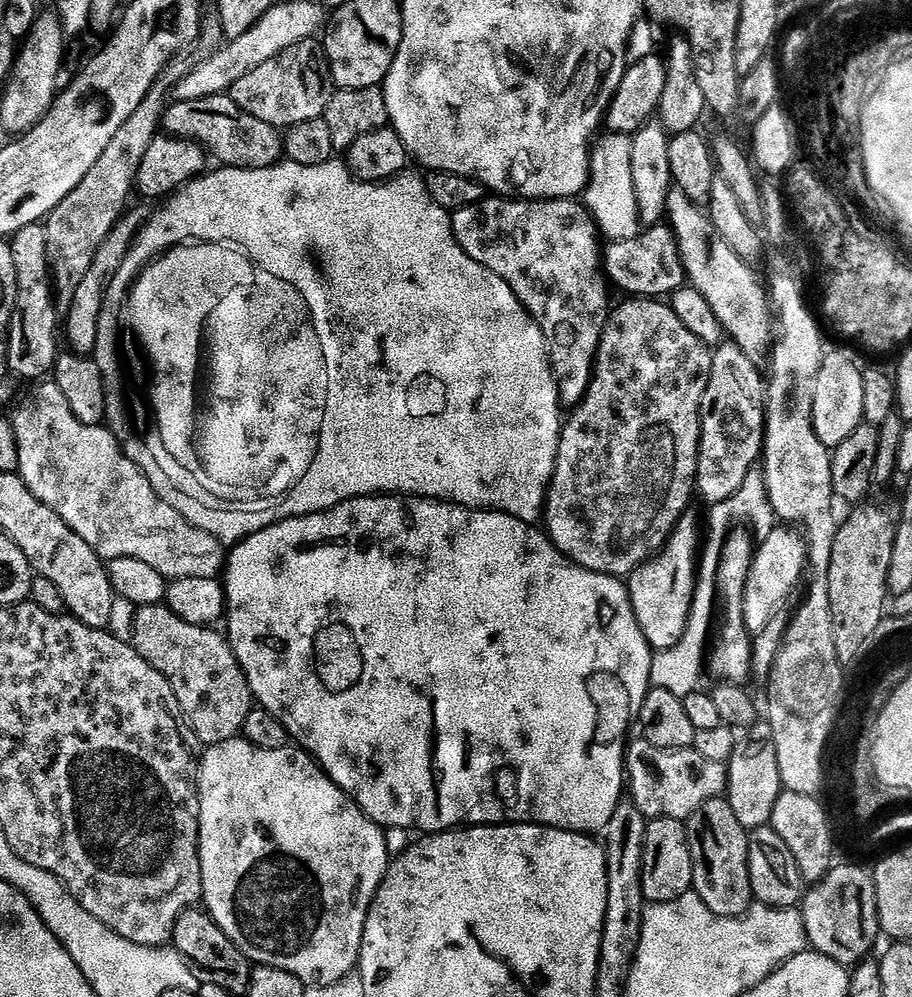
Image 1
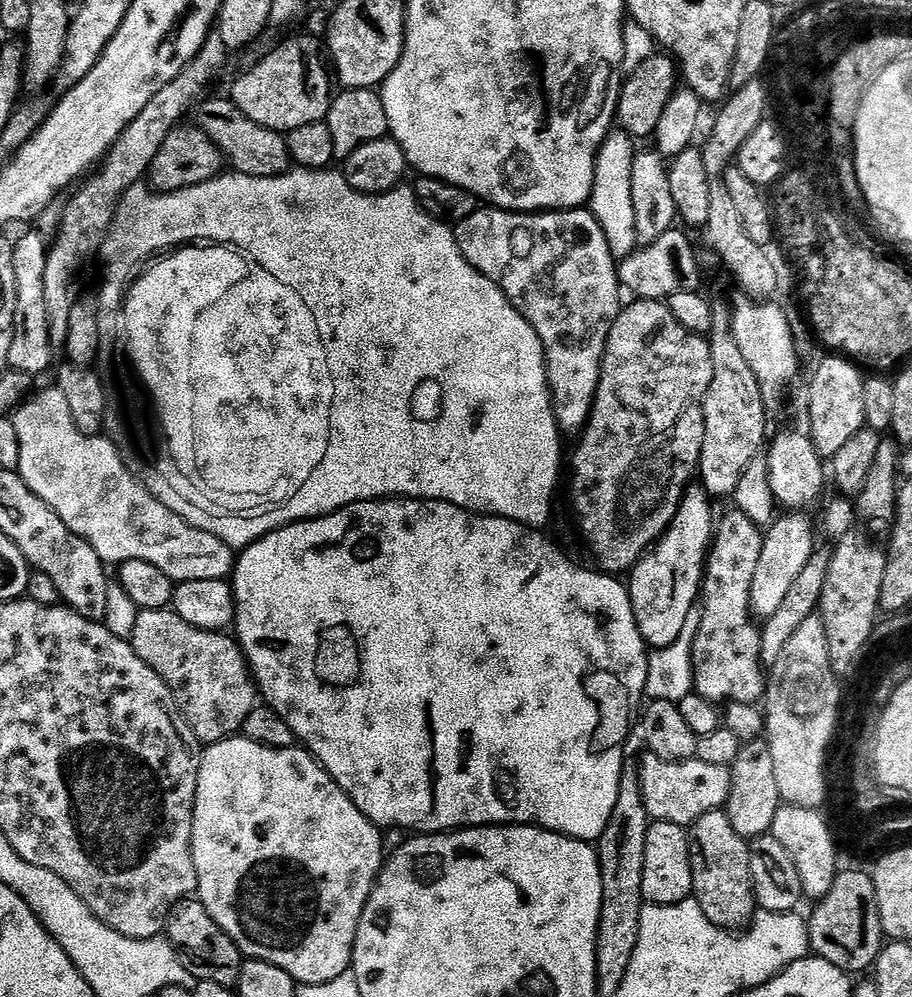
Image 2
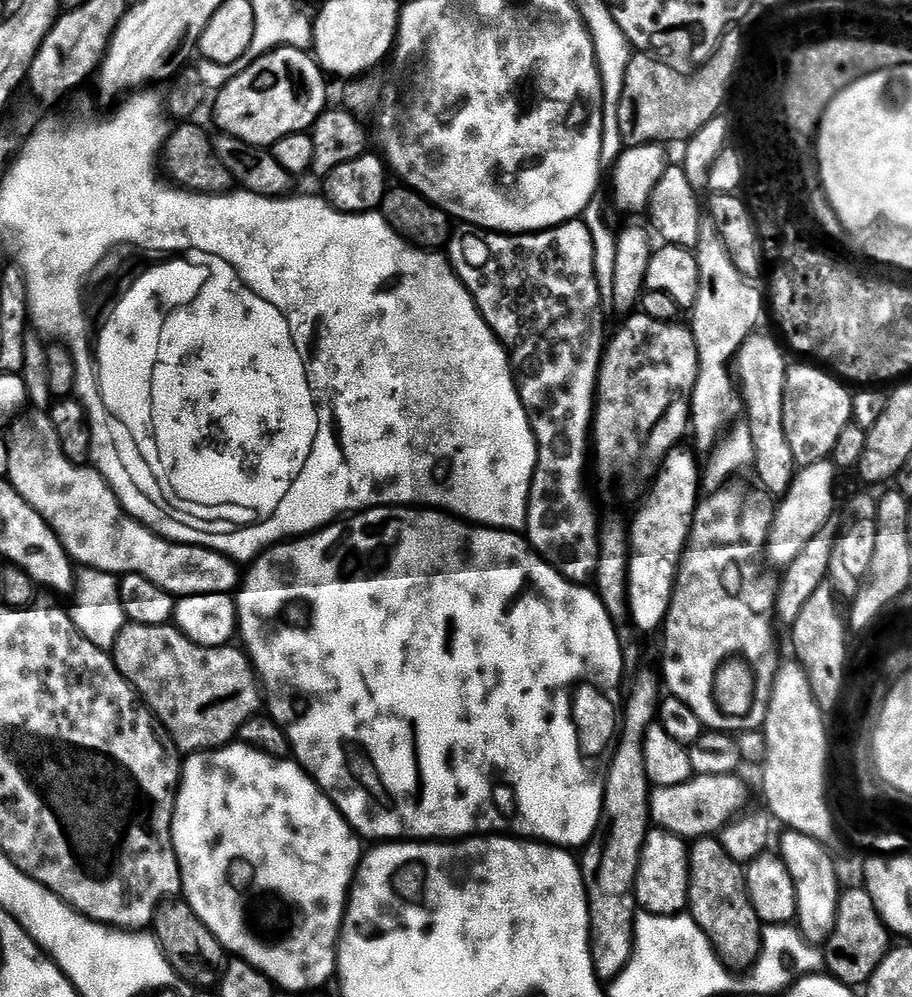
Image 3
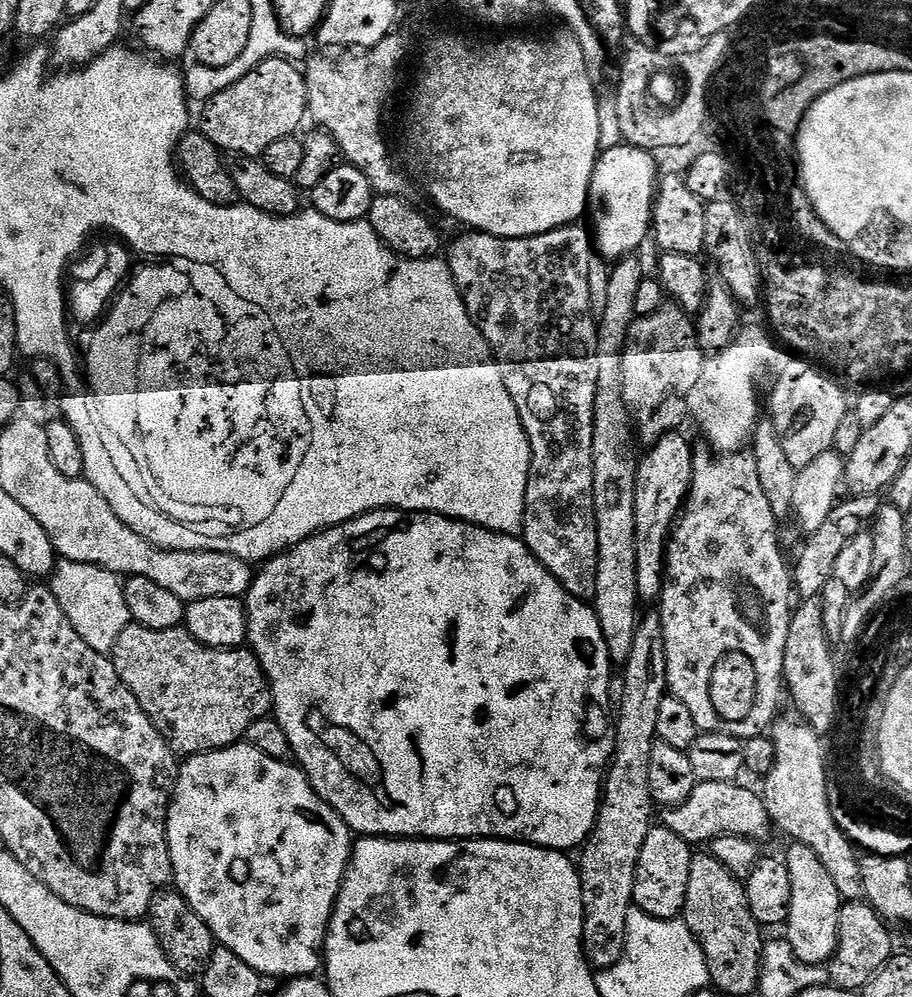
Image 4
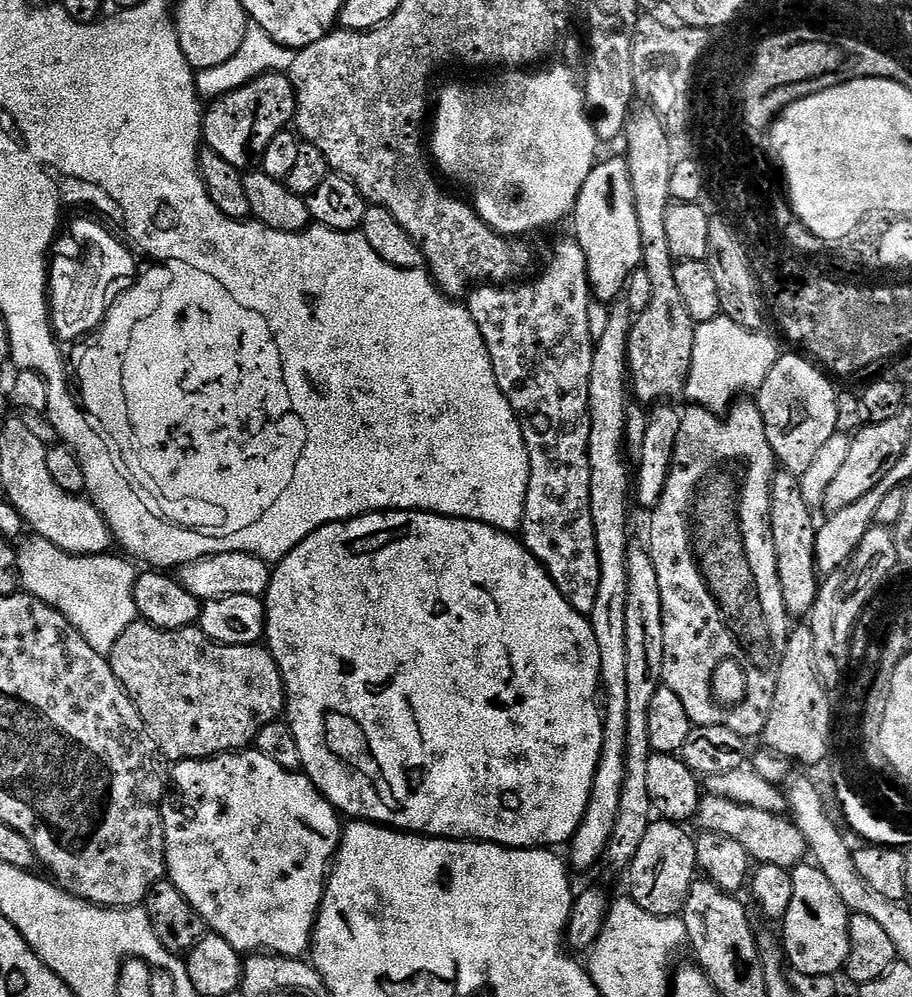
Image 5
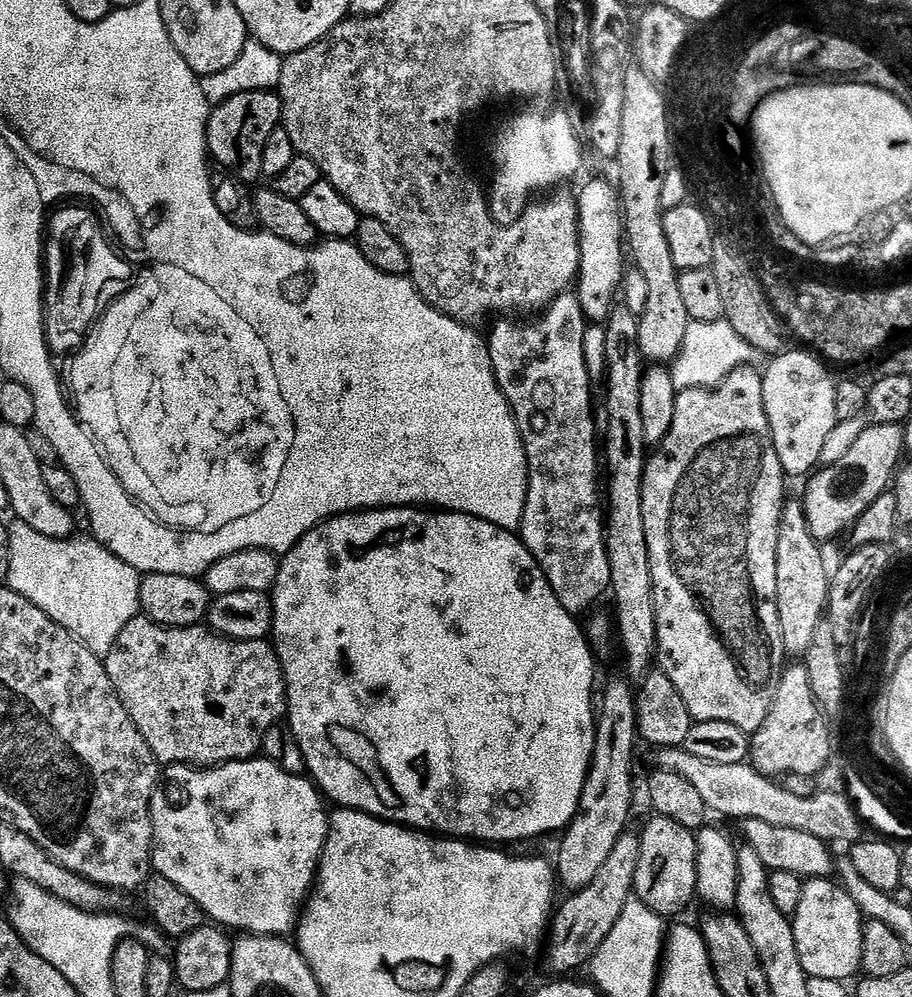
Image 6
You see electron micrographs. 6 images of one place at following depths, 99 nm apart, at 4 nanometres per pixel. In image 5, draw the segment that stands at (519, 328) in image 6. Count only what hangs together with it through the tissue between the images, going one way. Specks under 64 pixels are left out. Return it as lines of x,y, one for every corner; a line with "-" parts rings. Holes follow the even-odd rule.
575,238
564,240
553,250
552,261
545,266
544,273
537,280
520,284
517,288
508,287
512,286
477,287
467,297
466,307
486,342
496,381
504,389
504,396
516,411
524,429
524,441
530,458
530,478
526,490
522,542
544,565
560,593
574,606
576,612
591,614
594,598
598,598
600,563
594,518
590,514
588,399
590,370
594,366
596,346
590,332
589,309
594,297
592,285
588,282
586,254

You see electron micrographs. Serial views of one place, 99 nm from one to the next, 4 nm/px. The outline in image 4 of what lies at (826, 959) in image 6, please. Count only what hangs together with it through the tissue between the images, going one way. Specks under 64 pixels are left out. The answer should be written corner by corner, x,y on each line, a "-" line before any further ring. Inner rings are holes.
793,843
791,847
786,855
792,891
786,939
803,964
827,965
838,946
838,914
842,903
838,886
834,886
826,866
822,866
818,854
810,846

